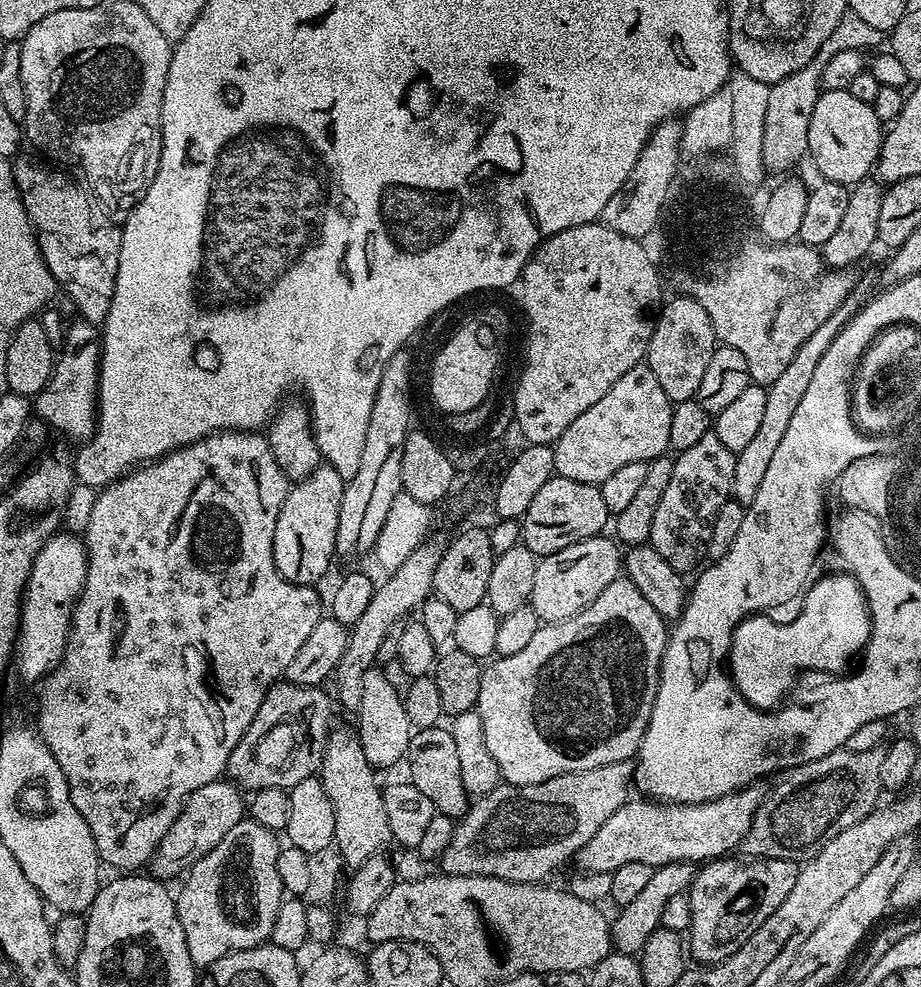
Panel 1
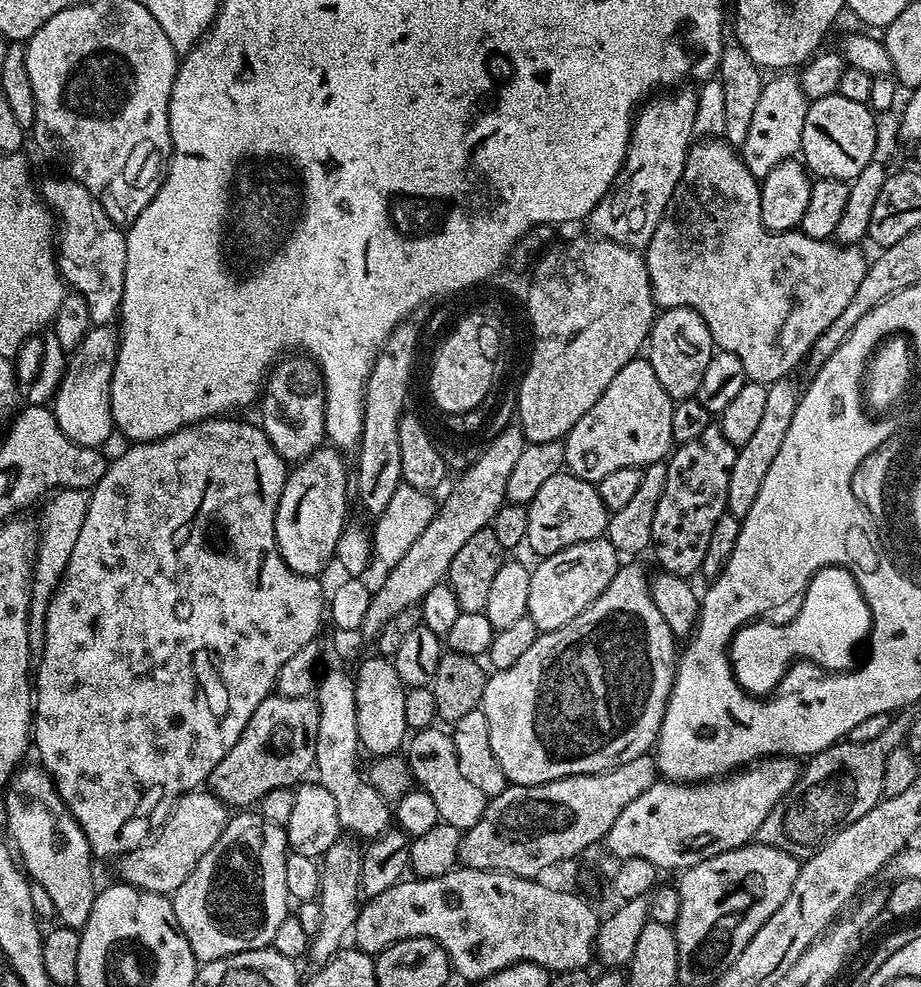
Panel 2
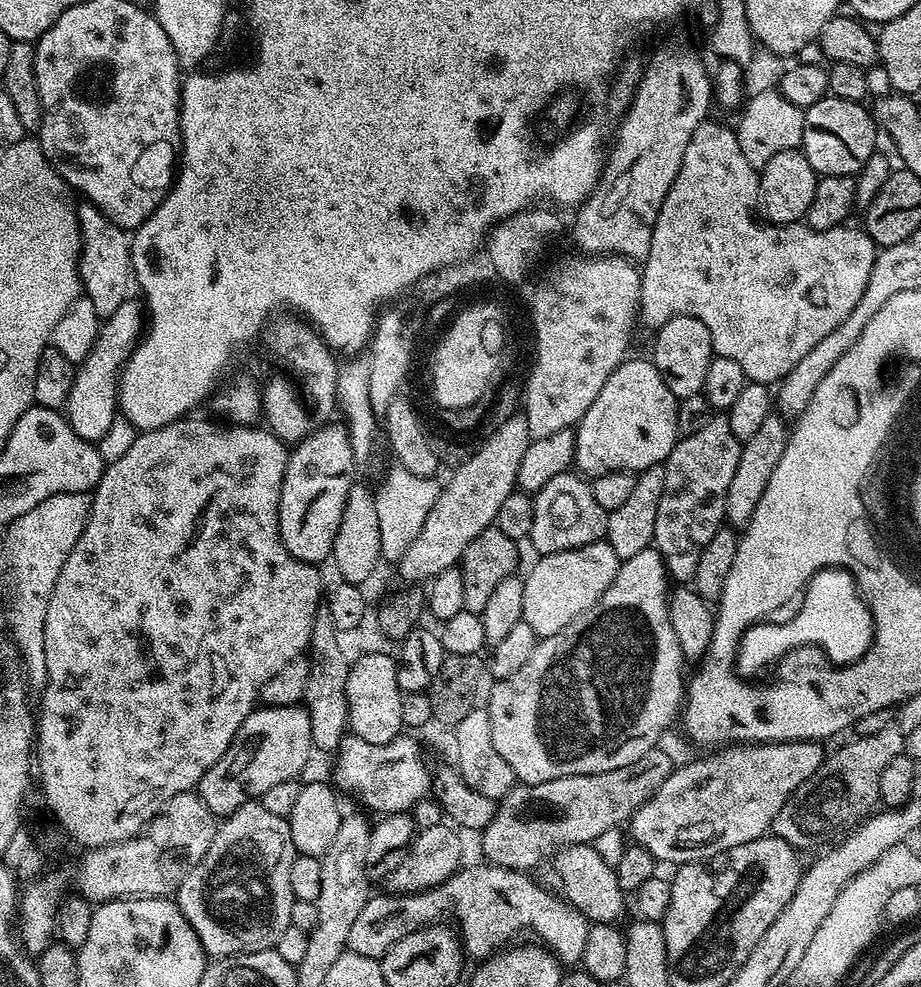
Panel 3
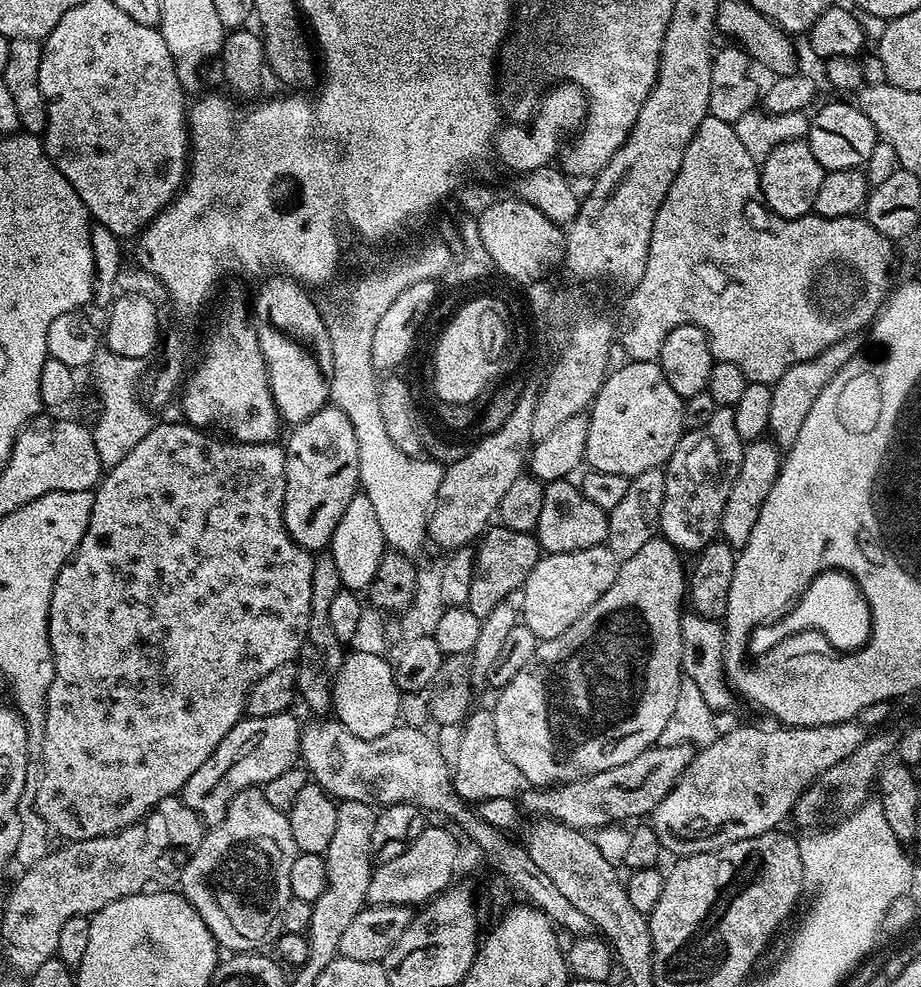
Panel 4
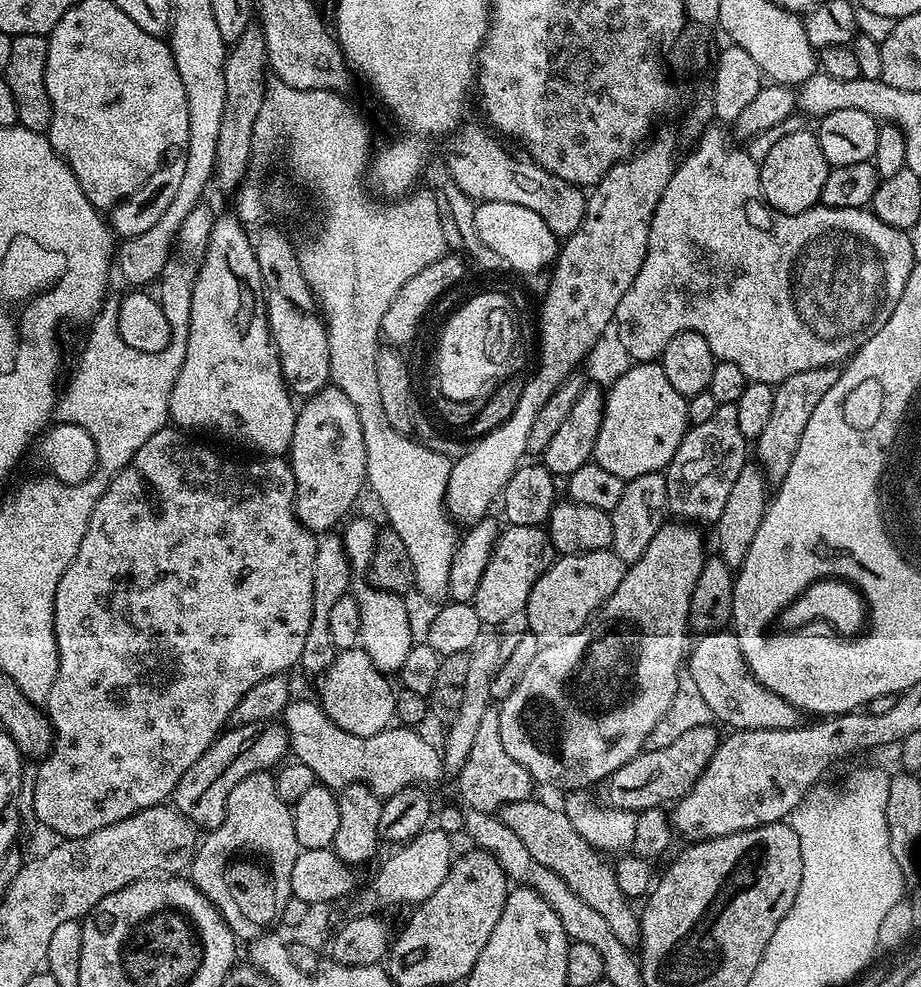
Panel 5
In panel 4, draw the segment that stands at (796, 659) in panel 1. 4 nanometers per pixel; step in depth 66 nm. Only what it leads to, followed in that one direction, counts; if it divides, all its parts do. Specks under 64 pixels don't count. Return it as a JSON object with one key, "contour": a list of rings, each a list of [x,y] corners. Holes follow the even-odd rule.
{"contour":[[[835,570],[822,572],[801,591],[799,596],[800,600],[792,610],[790,608],[779,618],[752,629],[751,638],[748,640],[751,655],[764,655],[778,642],[795,633],[807,631],[819,632],[837,651],[855,651],[867,643],[872,633],[872,613],[860,588],[847,573]]]}

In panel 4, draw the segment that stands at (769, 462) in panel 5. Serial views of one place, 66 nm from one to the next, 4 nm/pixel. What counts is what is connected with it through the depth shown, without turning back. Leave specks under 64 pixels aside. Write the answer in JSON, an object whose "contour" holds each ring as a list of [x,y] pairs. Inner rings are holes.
{"contour":[[[848,336],[842,342],[834,342],[834,346],[822,350],[822,354],[790,366],[790,370],[786,370],[786,374],[782,374],[782,378],[778,378],[775,384],[771,385],[768,432],[781,449],[791,448],[794,438],[798,438],[798,433],[802,431],[818,394],[822,394],[822,390],[830,386],[834,374],[838,374],[842,366],[846,366],[846,362],[850,362],[861,351],[858,341],[856,336]]]}

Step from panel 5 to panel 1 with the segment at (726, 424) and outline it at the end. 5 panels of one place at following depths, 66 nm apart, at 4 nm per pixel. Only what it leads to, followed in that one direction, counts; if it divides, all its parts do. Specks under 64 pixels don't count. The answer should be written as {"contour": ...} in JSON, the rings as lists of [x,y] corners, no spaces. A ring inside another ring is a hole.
{"contour":[[[709,430],[702,439],[679,453],[673,461],[669,485],[658,502],[651,523],[649,545],[662,555],[674,570],[689,574],[707,555],[714,518],[731,497],[736,455]]]}

